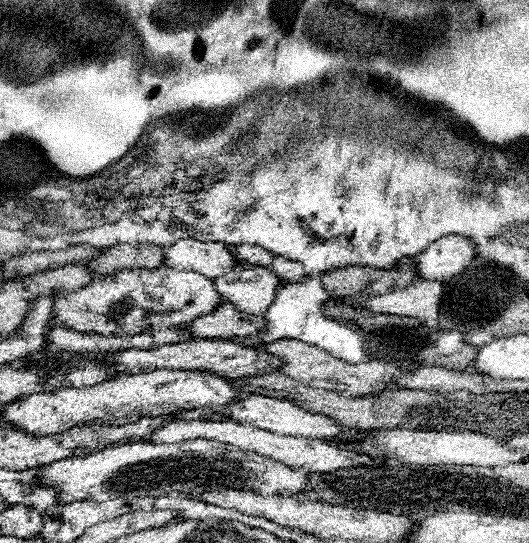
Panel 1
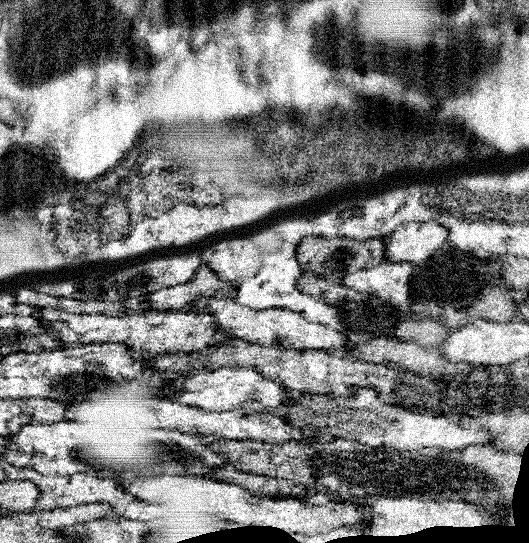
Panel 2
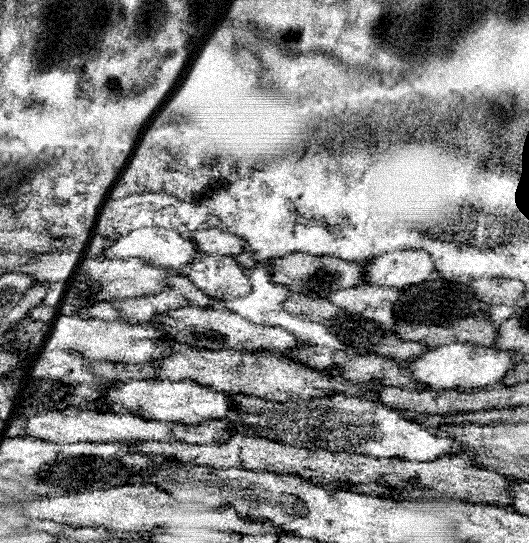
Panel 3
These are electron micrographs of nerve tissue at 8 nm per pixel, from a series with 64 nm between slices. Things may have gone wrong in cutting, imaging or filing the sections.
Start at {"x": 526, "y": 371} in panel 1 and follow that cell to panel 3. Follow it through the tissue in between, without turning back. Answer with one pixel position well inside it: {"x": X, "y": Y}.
{"x": 453, "y": 366}

